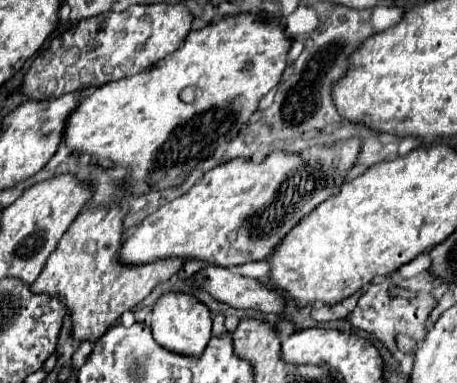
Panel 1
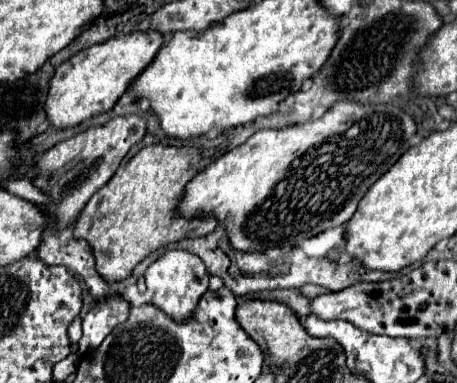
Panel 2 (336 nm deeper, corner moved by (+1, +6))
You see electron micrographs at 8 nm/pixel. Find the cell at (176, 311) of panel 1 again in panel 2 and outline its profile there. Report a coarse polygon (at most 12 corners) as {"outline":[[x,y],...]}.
{"outline":[[164,252],[148,266],[152,304],[188,320],[208,290],[202,260]]}

